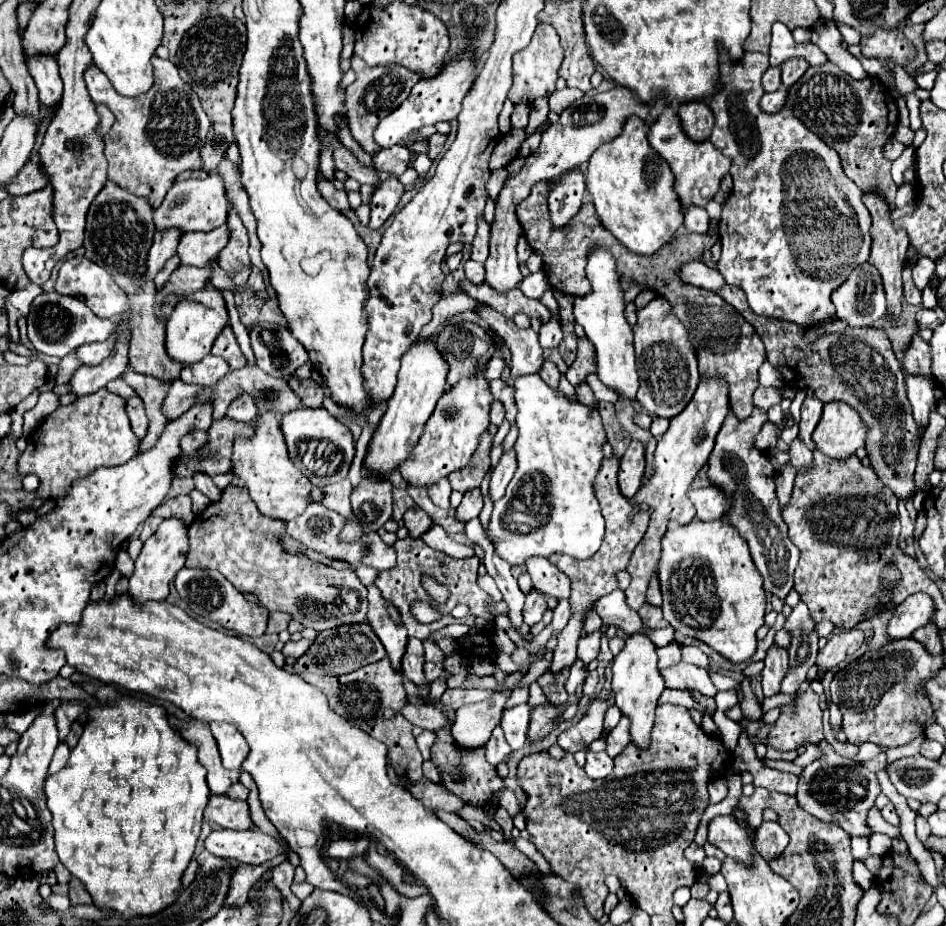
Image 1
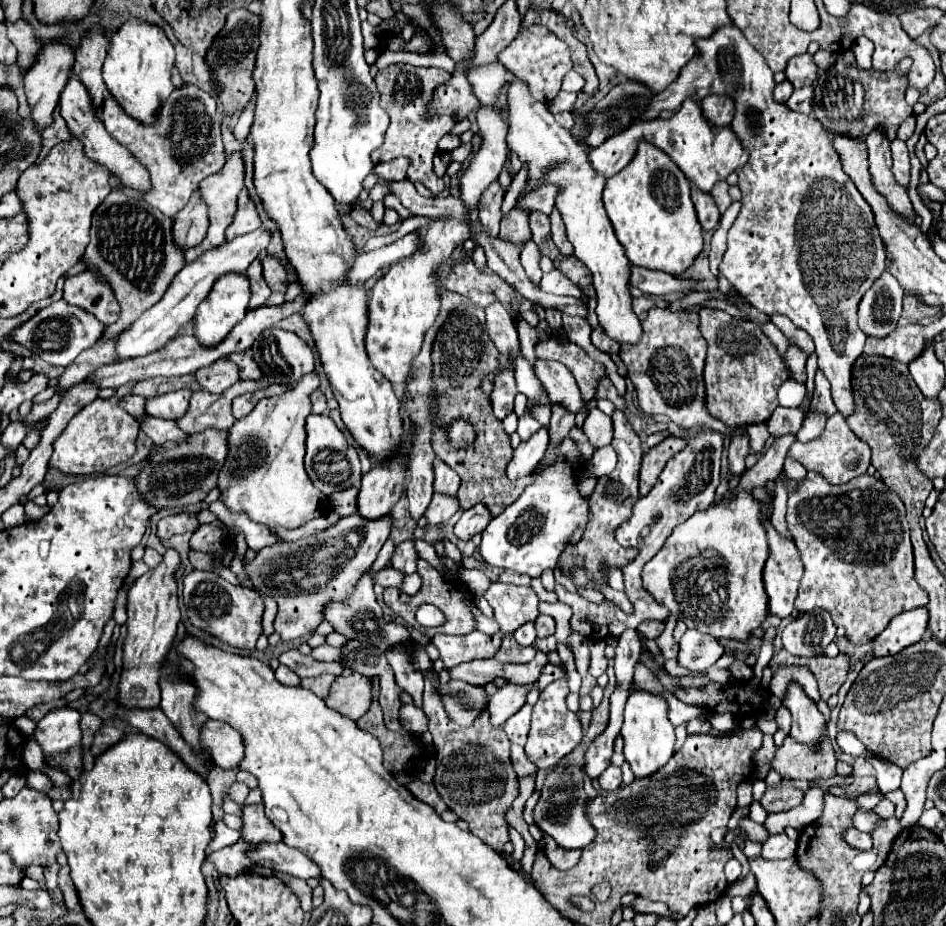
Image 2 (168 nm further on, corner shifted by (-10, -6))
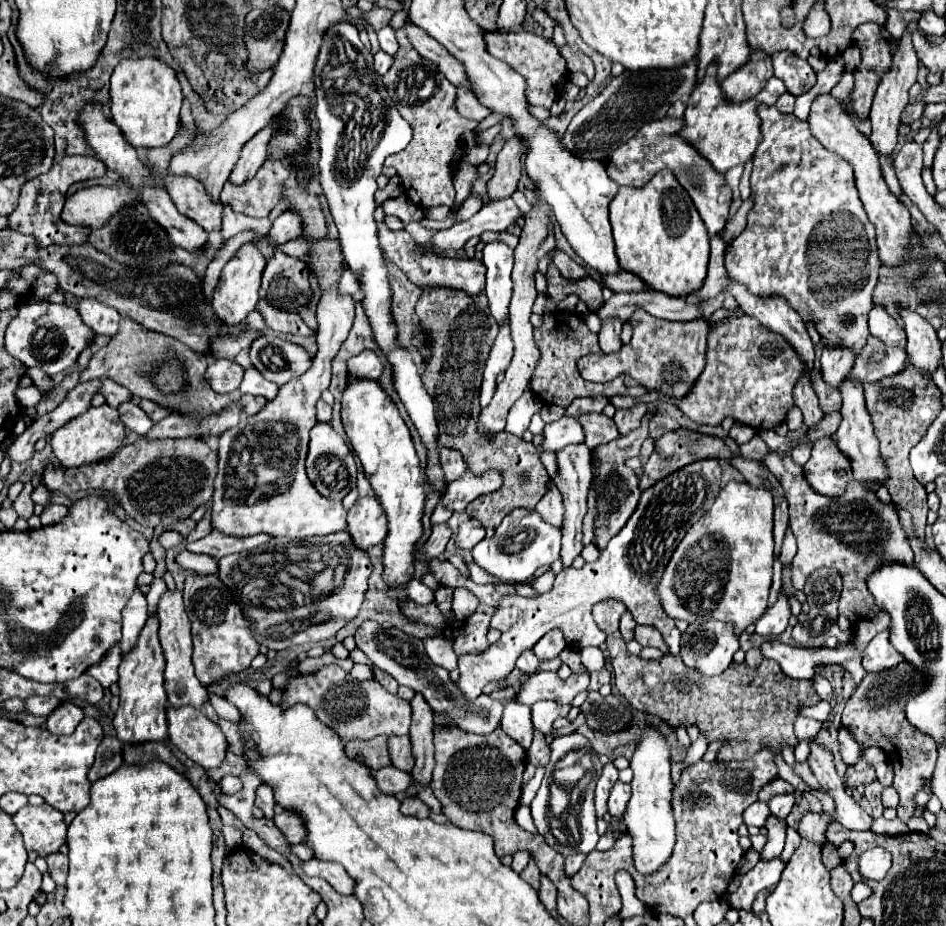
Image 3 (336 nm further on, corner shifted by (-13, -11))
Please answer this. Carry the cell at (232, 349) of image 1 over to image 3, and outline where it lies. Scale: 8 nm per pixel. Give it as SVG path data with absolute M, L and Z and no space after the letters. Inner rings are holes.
M249 368L249 370L245 370L245 378L241 382L241 392L243 394L259 394L259 396L263 396L267 400L273 400L277 396L277 392L279 392L279 386L265 380L261 376L261 372L257 372L255 368Z

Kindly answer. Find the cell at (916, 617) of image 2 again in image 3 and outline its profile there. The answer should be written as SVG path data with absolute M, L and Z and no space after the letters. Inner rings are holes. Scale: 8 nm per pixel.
M889 630L879 632L879 634L869 642L869 646L867 646L865 652L863 652L863 668L865 668L867 672L883 672L883 670L889 670L889 668L897 666L899 662L901 662L901 654L899 654L899 652L893 652L893 646L889 644Z

